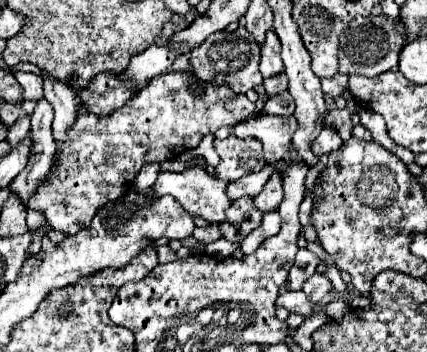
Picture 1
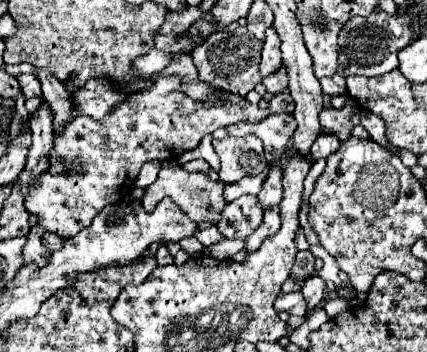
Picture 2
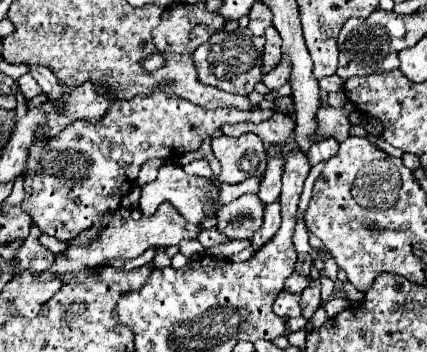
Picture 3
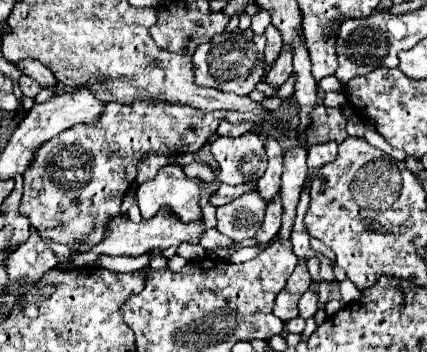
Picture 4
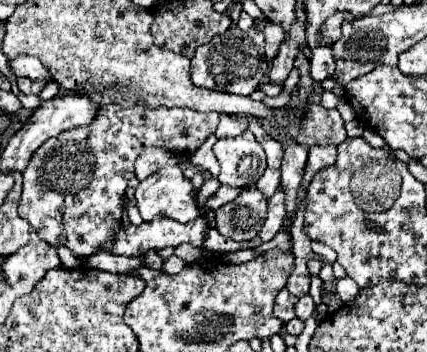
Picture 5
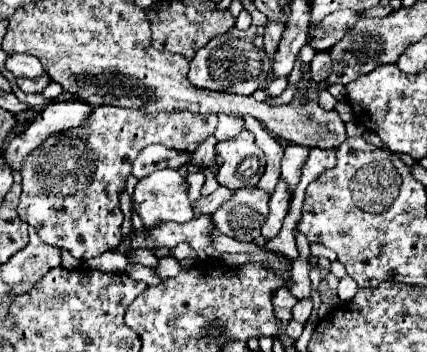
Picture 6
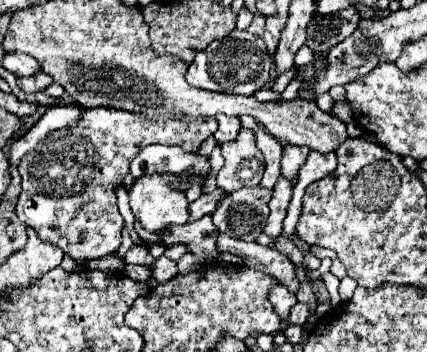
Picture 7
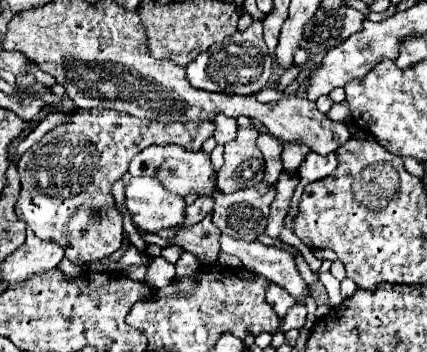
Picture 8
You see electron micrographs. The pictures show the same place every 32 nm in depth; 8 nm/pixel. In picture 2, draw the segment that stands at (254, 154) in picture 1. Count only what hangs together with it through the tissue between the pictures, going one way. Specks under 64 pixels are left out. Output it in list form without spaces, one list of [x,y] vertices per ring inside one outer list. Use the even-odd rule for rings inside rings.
[[[252,134],[244,138],[226,136],[222,140],[214,140],[212,146],[222,162],[218,176],[224,184],[234,184],[244,176],[262,174],[268,168],[262,140]]]

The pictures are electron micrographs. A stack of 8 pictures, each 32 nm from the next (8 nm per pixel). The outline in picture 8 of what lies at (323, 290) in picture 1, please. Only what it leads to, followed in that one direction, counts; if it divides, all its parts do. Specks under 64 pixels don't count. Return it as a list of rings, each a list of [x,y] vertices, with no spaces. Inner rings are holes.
[[[292,306],[288,312],[286,312],[286,316],[282,318],[282,324],[280,324],[280,330],[282,332],[288,332],[288,330],[292,330],[292,328],[302,328],[304,326],[304,322],[306,322],[306,306]]]

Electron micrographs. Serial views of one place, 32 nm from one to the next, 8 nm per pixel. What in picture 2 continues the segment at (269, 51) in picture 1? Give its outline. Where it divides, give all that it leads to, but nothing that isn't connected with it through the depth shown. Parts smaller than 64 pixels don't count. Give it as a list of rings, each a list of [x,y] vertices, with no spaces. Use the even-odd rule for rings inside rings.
[[[268,28],[266,40],[264,40],[264,50],[262,50],[262,62],[260,62],[260,72],[262,76],[268,76],[270,72],[276,72],[280,68],[280,38],[276,36],[274,28]]]

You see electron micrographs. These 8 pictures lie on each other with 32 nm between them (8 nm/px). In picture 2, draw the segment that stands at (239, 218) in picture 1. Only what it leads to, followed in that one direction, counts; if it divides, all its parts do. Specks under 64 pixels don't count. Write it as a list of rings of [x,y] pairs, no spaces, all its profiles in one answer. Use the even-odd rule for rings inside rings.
[[[244,195],[228,203],[222,211],[222,219],[216,224],[226,238],[240,238],[252,234],[262,222],[262,208],[256,196]]]

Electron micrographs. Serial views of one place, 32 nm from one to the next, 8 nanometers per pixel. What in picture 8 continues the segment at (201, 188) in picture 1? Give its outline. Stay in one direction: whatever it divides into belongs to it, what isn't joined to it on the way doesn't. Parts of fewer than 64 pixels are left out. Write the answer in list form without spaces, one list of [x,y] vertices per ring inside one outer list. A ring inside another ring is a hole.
[[[132,178],[128,182],[128,186],[124,188],[124,196],[126,196],[126,210],[132,216],[132,222],[136,228],[146,230],[146,232],[158,232],[162,228],[174,228],[180,224],[180,220],[184,220],[184,198],[176,196],[172,192],[168,192],[158,180],[152,178]]]

